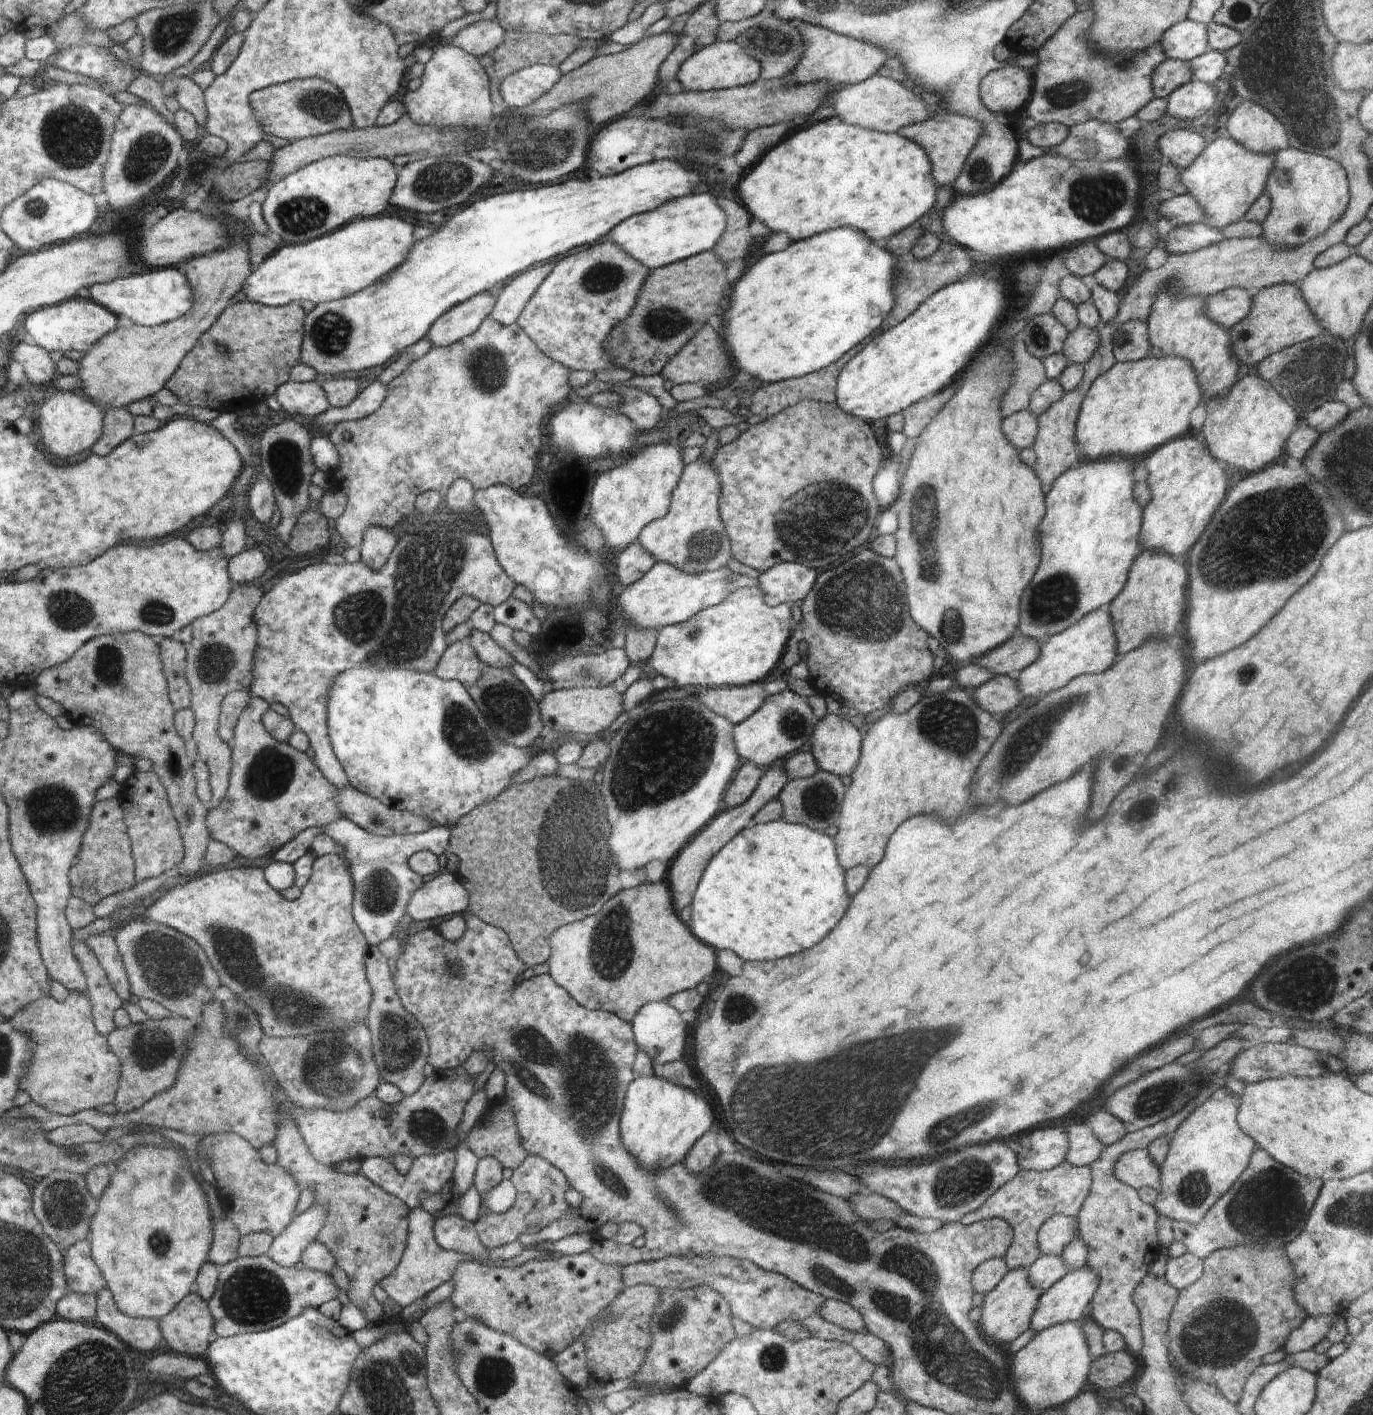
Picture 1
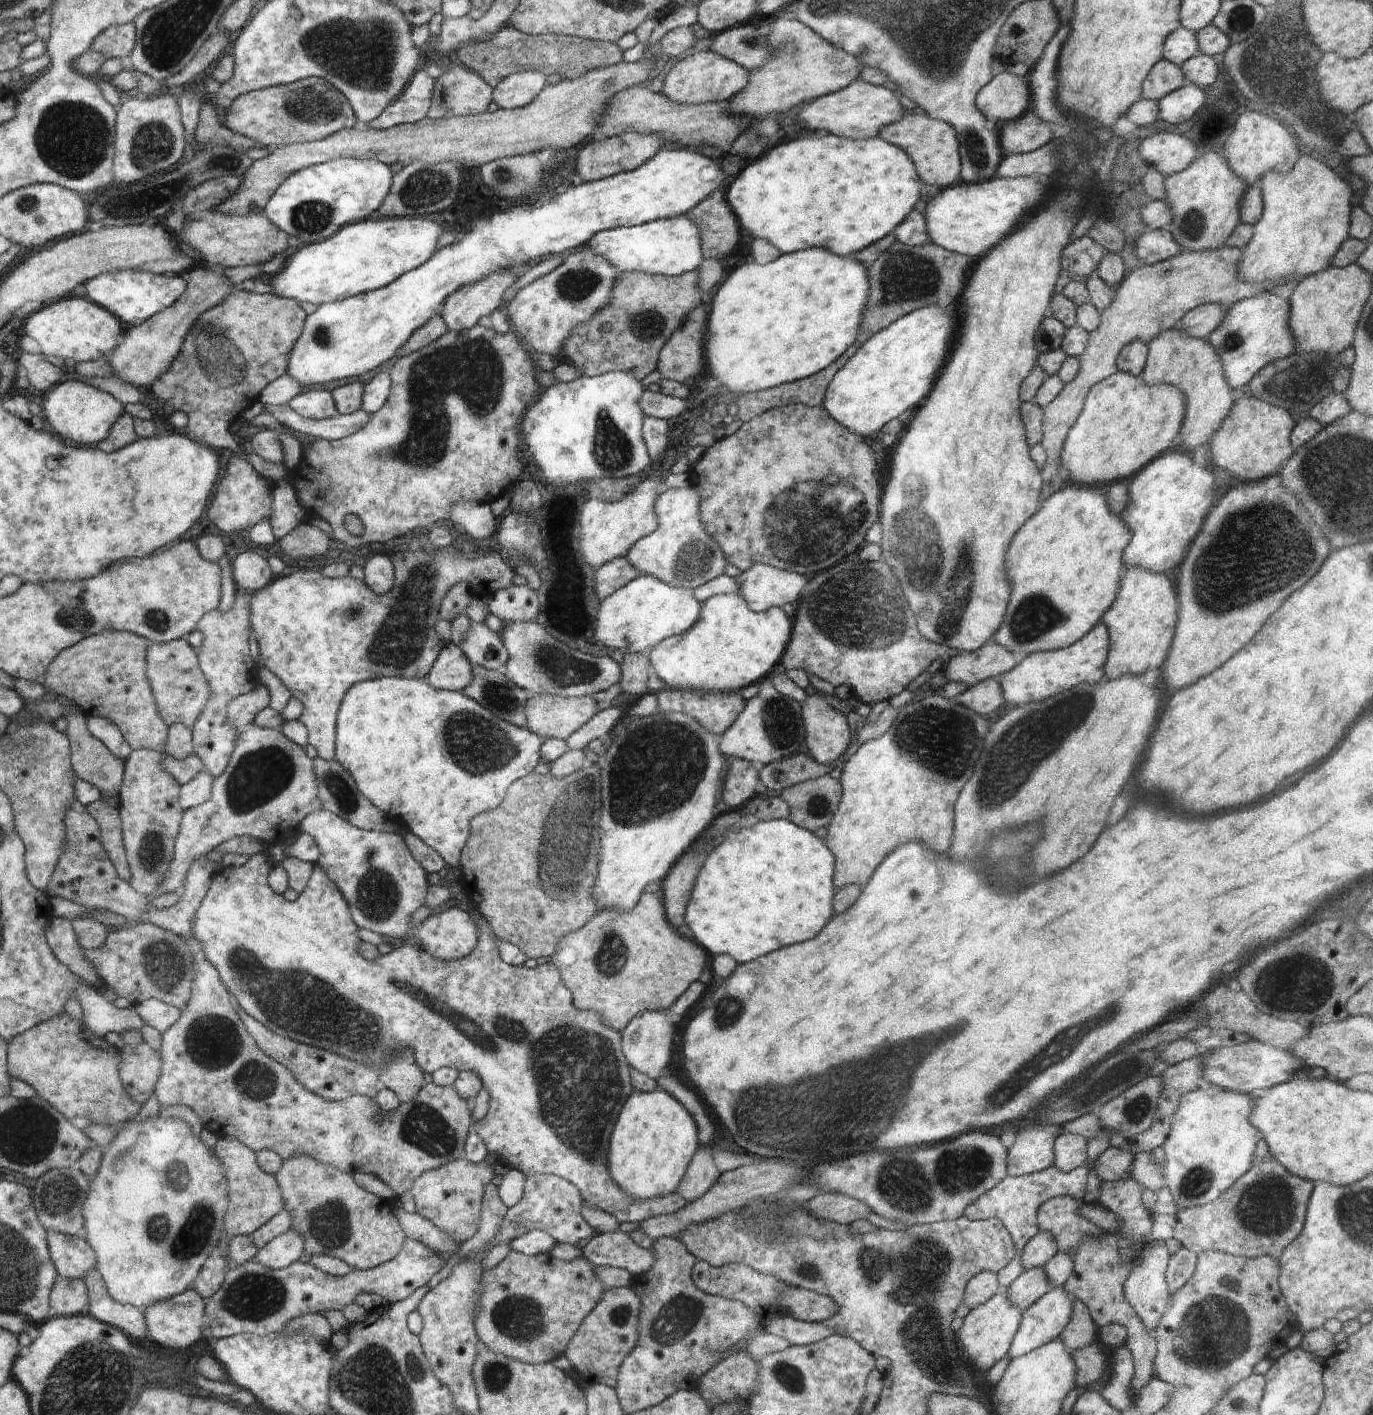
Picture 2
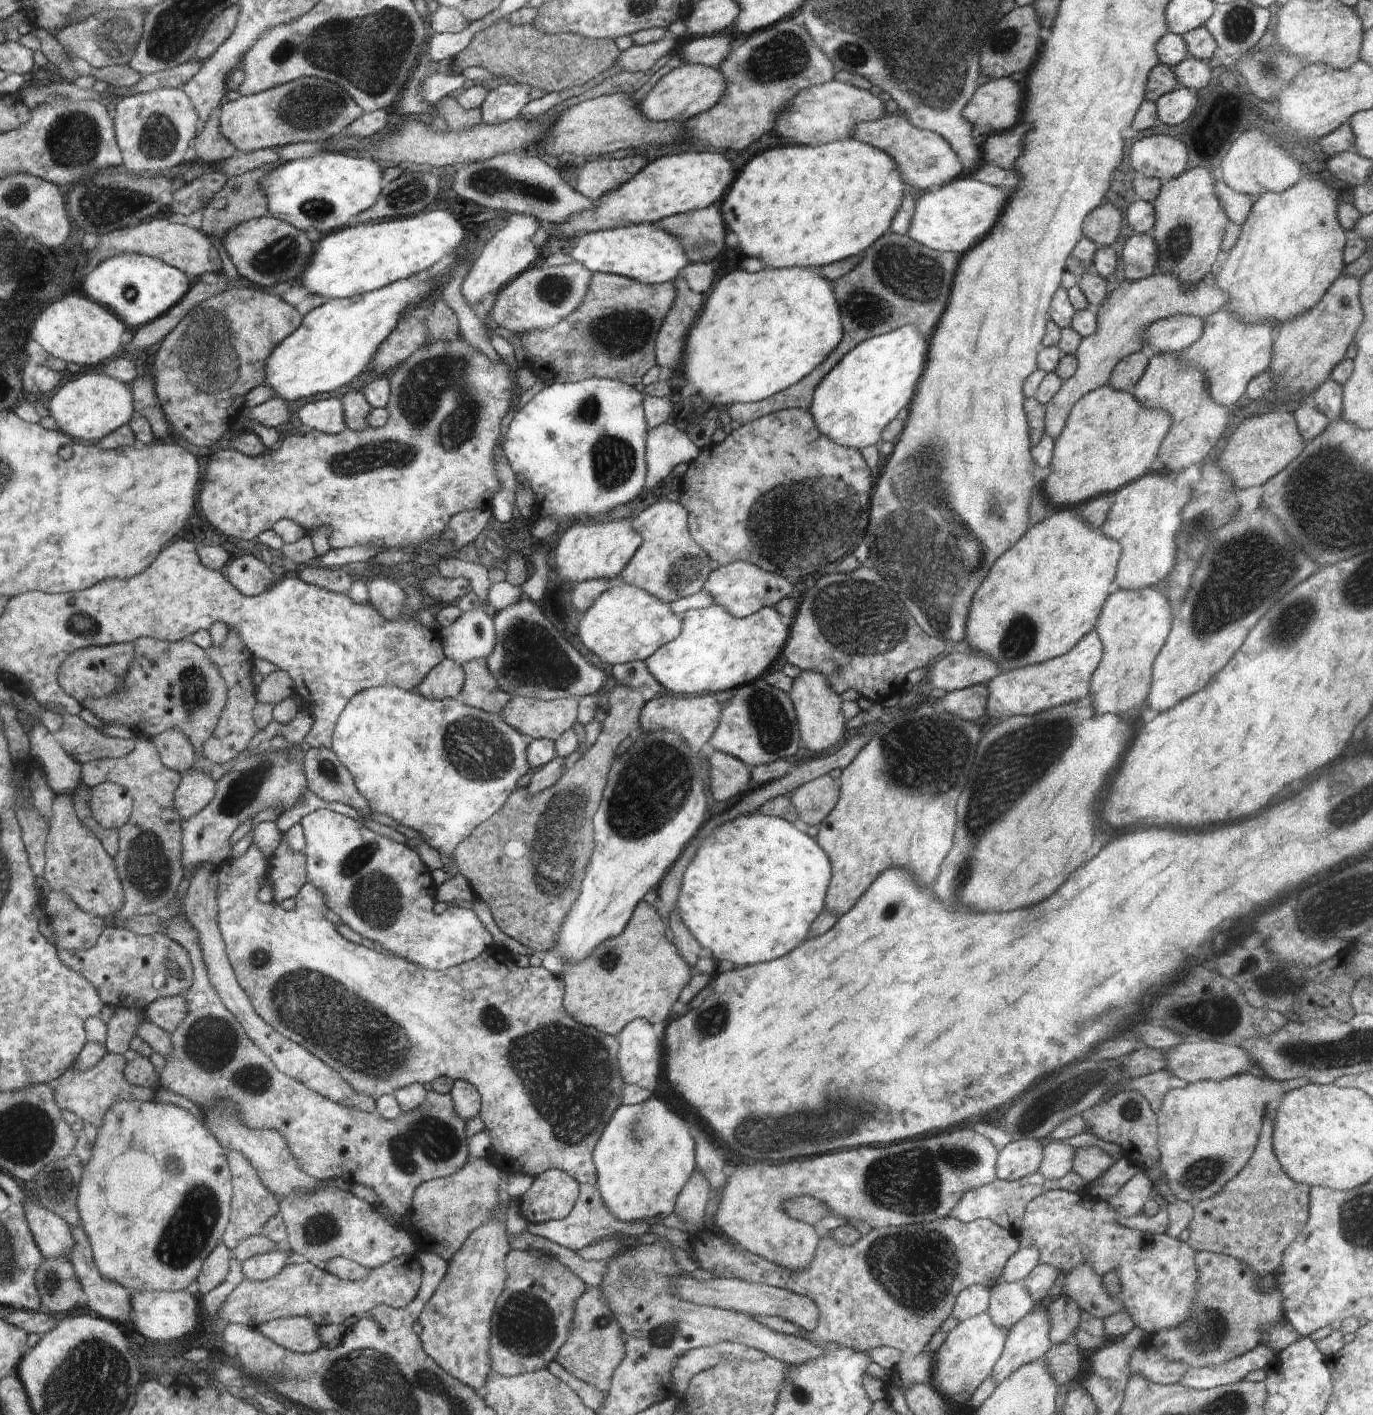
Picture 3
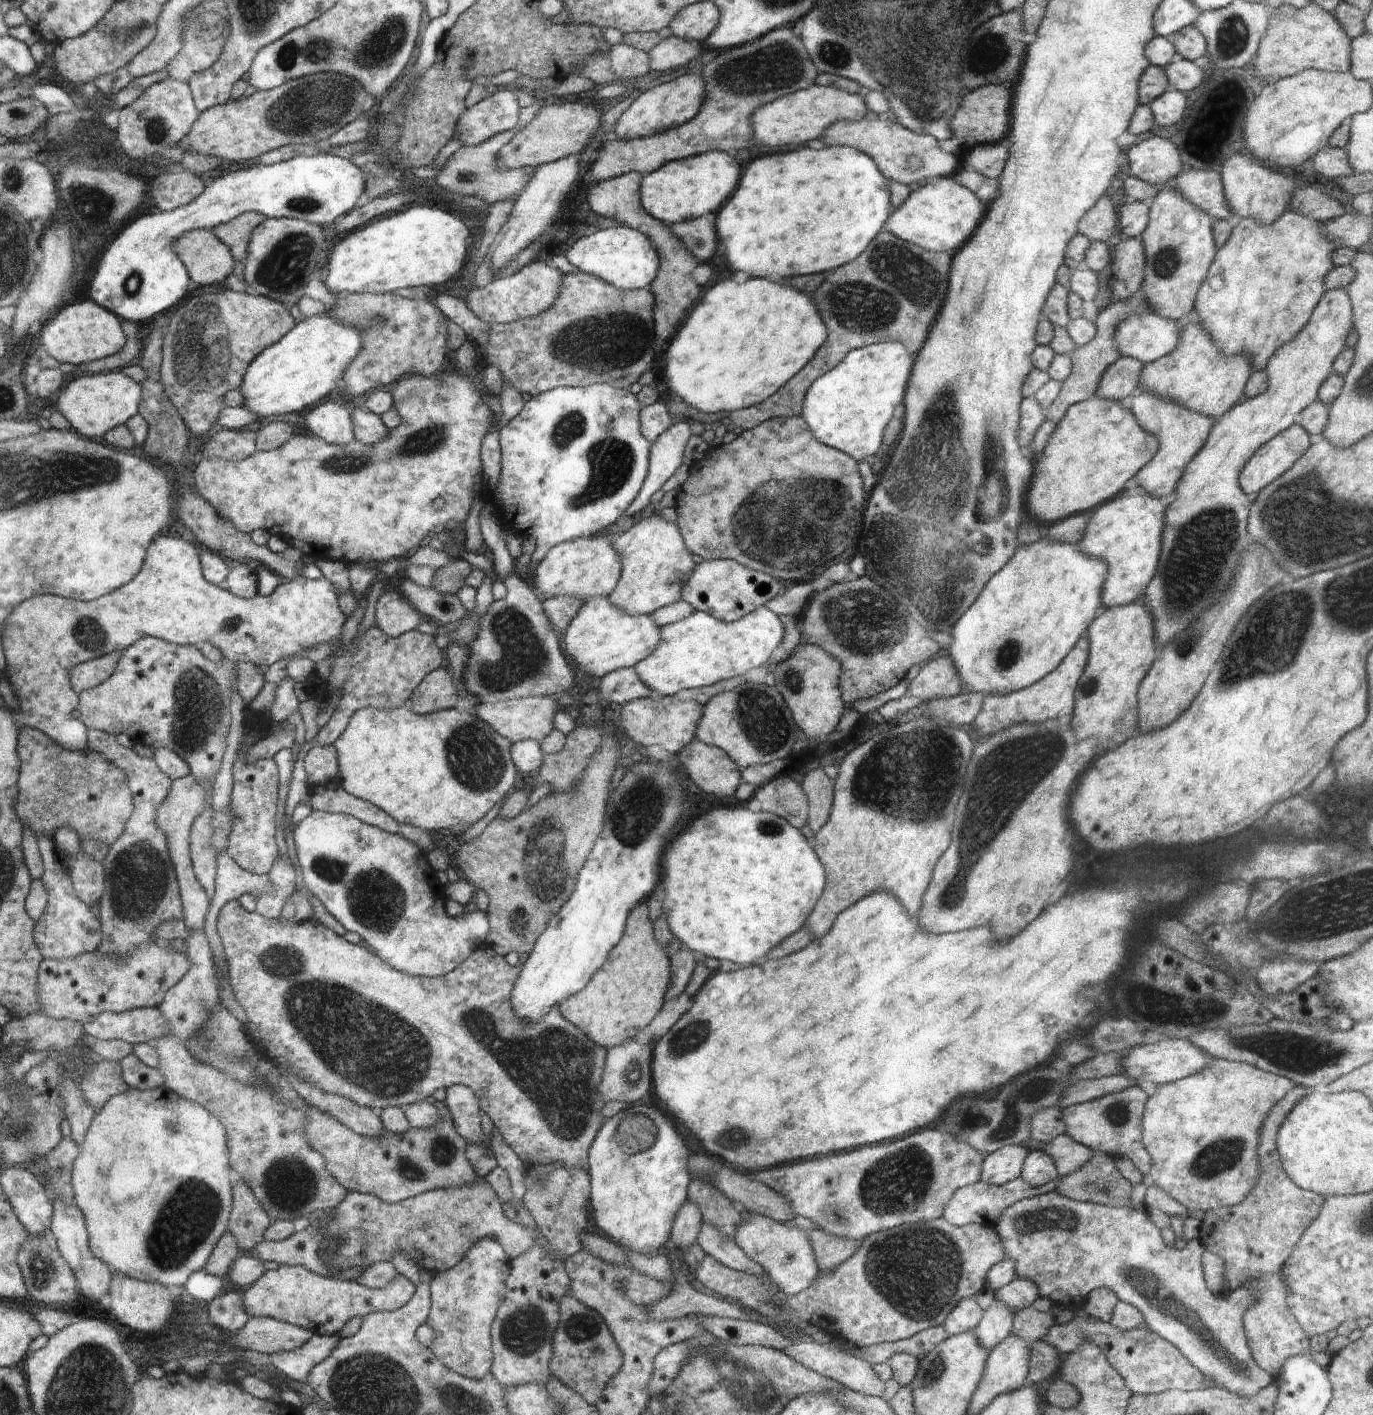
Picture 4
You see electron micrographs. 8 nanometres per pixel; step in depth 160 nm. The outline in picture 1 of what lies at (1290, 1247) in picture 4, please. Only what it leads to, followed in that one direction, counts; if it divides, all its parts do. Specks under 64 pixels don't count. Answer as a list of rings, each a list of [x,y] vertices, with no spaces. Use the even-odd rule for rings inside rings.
[[[1256,1150],[1248,1170],[1232,1184],[1196,1224],[1172,1220],[1173,1237],[1180,1240],[1188,1253],[1204,1260],[1214,1251],[1235,1246],[1284,1247],[1292,1242],[1307,1224],[1307,1218],[1319,1195],[1323,1180],[1304,1178],[1295,1170],[1274,1162],[1264,1150]]]

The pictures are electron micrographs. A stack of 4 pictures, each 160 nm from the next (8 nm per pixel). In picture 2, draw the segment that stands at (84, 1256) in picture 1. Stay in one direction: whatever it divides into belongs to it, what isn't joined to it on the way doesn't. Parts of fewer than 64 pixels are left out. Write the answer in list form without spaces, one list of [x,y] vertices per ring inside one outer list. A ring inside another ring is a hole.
[[[48,1229],[46,1234],[51,1261],[55,1263],[58,1276],[83,1280],[95,1268],[95,1250],[87,1240],[58,1233],[56,1229]]]

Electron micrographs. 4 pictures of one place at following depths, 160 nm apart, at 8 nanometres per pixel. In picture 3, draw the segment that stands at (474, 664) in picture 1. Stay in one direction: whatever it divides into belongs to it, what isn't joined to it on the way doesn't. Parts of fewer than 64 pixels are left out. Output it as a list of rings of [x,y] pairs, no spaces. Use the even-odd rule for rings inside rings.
[[[445,656],[444,660],[431,670],[428,678],[415,691],[427,699],[458,700],[465,680],[466,675],[463,673],[463,667]]]

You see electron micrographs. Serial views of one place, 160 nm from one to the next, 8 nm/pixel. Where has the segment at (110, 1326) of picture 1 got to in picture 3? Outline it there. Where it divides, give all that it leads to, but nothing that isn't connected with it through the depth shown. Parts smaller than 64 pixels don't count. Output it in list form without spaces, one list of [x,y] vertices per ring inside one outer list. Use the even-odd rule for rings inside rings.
[[[81,1224],[71,1226],[75,1240],[74,1246],[69,1254],[69,1261],[72,1263],[76,1276],[79,1278],[83,1290],[83,1303],[87,1303],[98,1316],[107,1318],[109,1321],[124,1322],[130,1318],[130,1292],[128,1288],[112,1279],[104,1278],[99,1267],[96,1266],[94,1251],[91,1249],[91,1242]]]

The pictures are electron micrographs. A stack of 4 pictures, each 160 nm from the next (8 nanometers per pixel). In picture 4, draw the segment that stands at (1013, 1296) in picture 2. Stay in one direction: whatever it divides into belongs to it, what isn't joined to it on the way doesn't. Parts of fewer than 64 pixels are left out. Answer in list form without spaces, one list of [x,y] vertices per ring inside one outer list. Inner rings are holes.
[[[994,1299],[988,1310],[983,1311],[982,1320],[974,1330],[980,1346],[987,1351],[998,1346],[1011,1333],[1013,1314],[1006,1304]]]

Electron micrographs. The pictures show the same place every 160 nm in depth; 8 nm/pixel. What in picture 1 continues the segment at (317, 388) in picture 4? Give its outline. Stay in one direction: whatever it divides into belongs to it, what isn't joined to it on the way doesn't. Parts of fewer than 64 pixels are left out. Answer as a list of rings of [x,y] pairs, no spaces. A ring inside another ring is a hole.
[[[660,159],[607,177],[591,175],[589,180],[572,179],[551,186],[502,193],[474,202],[455,212],[428,240],[416,244],[416,258],[412,258],[408,266],[401,265],[382,282],[374,284],[374,290],[362,290],[344,299],[315,305],[306,316],[302,362],[313,367],[318,375],[330,377],[342,372],[382,366],[390,360],[390,356],[396,356],[398,352],[426,337],[434,322],[461,302],[475,294],[492,290],[496,282],[502,284],[506,278],[512,274],[519,275],[532,264],[546,262],[558,254],[568,252],[570,248],[600,240],[628,217],[648,213],[668,201],[690,196],[702,182],[704,176],[701,171],[690,169],[675,160]]]

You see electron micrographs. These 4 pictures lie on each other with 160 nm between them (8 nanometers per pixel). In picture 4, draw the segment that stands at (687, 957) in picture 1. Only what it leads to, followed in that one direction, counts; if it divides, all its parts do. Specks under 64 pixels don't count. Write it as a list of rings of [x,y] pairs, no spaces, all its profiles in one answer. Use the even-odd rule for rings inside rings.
[[[644,903],[635,906],[628,913],[623,937],[620,938],[619,944],[611,950],[611,954],[612,958],[609,955],[608,960],[612,960],[612,962],[608,962],[608,966],[604,966],[604,970],[600,970],[600,974],[596,974],[596,982],[592,982],[592,986],[588,986],[588,990],[581,990],[558,1006],[559,1011],[568,1022],[580,1027],[580,1030],[590,1036],[591,1040],[596,1040],[598,1045],[606,1049],[630,1041],[639,1030],[652,1022],[664,1004],[666,988],[670,982],[670,960],[654,938],[651,916],[648,916],[648,908]]]

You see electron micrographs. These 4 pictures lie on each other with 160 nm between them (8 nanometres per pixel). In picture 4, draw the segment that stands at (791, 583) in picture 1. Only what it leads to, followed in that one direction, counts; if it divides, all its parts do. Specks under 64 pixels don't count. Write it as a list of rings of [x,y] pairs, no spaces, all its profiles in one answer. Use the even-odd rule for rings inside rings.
[[[732,559],[705,560],[698,563],[683,586],[682,599],[694,611],[702,611],[724,622],[739,621],[745,614],[751,613],[772,600],[780,592],[780,582],[772,575],[763,572],[752,572]]]

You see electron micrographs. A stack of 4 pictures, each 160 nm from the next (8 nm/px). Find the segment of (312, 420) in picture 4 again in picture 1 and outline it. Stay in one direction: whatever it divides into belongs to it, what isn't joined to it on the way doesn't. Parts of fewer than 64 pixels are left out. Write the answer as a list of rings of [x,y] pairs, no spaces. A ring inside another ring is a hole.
[[[288,380],[276,389],[275,395],[284,411],[288,414],[292,414],[292,416],[299,414],[314,418],[315,416],[322,414],[322,412],[326,412],[326,410],[331,407],[331,403],[327,398],[325,390],[321,384],[315,381],[309,383],[295,383],[294,381]]]

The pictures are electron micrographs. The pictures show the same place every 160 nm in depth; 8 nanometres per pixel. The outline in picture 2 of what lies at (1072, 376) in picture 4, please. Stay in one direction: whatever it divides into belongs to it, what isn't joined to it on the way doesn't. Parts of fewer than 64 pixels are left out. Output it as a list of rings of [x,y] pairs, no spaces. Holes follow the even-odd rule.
[[[1228,246],[1211,251],[1184,251],[1165,261],[1136,267],[1123,278],[1122,284],[1114,292],[1113,301],[1099,313],[1100,326],[1089,332],[1086,348],[1078,357],[1078,374],[1064,385],[1050,406],[1043,409],[1043,444],[1047,459],[1041,469],[1041,500],[1047,499],[1054,490],[1060,490],[1068,484],[1068,472],[1062,468],[1060,462],[1064,438],[1079,417],[1085,398],[1093,386],[1117,371],[1117,358],[1124,345],[1142,341],[1148,346],[1151,340],[1159,337],[1164,331],[1174,329],[1177,322],[1197,306],[1217,303],[1229,309],[1242,299],[1260,296],[1274,286],[1274,283],[1269,281],[1254,284],[1239,280],[1237,264],[1242,253],[1243,249]]]

